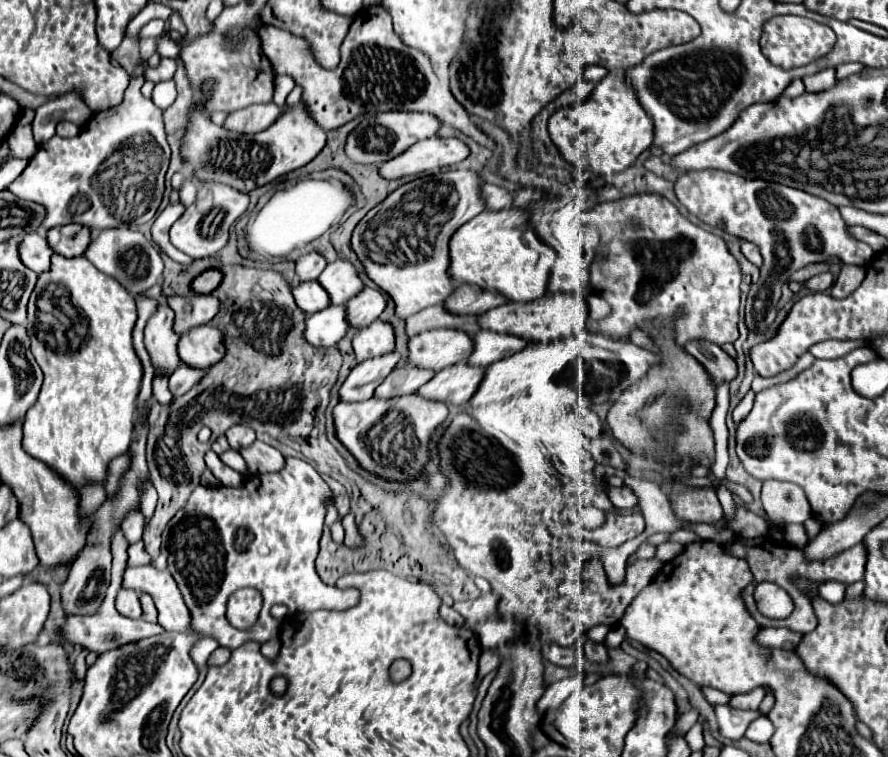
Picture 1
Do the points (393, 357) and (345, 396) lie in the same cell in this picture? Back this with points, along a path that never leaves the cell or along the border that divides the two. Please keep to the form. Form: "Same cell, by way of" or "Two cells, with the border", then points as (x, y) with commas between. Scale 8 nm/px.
Same cell, by way of (365, 378), (346, 386)

